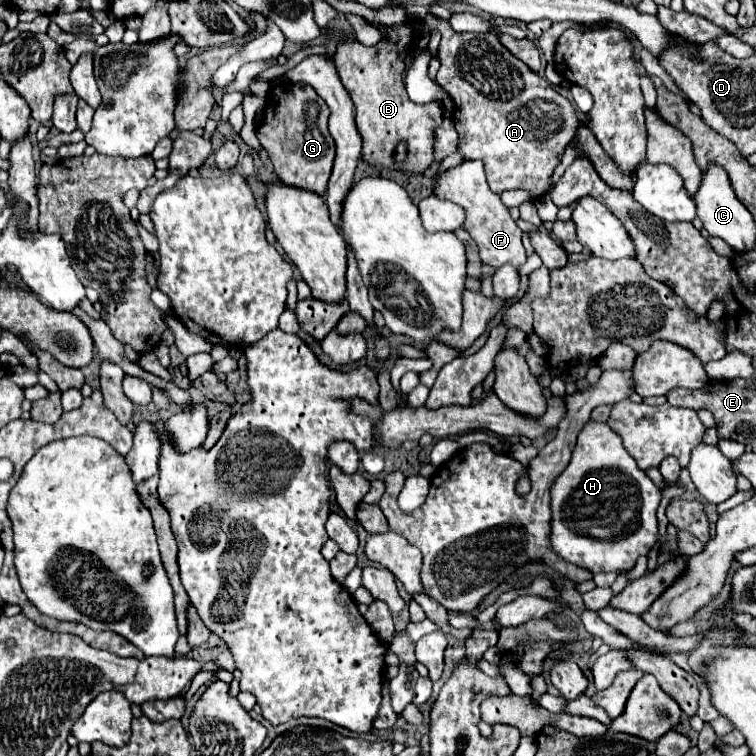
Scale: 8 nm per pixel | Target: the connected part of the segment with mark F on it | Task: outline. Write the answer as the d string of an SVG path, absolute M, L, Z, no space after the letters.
M463 161L461 165L445 171L435 185L435 193L441 199L453 201L461 207L465 207L467 211L467 221L465 221L465 231L475 239L475 243L479 245L479 255L481 261L493 267L501 267L501 265L523 265L527 261L527 253L525 247L521 243L521 235L523 231L517 227L517 223L511 219L509 209L503 205L501 195L493 193L485 181L485 173L483 173L483 163L479 161Z

